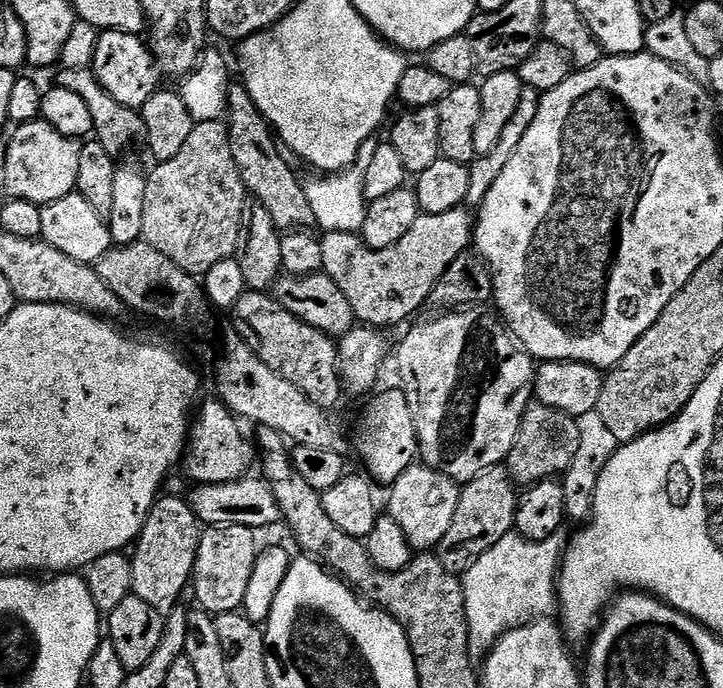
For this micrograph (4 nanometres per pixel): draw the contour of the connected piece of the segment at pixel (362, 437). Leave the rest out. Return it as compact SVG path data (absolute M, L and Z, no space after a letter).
M396 387L379 392L377 391L367 401L369 404L365 406L364 413L360 416L360 425L356 428L356 440L354 436L354 448L355 451L356 448L360 451L360 456L368 467L367 475L373 481L381 480L384 486L390 486L417 459L418 445L414 418L410 414L410 406L406 402L404 391Z

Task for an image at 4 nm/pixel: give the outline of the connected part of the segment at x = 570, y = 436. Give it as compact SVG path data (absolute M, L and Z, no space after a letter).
M535 402L529 404L522 414L520 429L506 461L512 483L527 486L563 477L578 451L578 424L577 417L562 410L554 410L550 406Z

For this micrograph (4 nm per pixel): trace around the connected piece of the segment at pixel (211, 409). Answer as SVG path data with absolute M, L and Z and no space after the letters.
M206 400L199 405L198 415L190 424L188 443L182 457L183 475L196 484L225 484L243 480L249 475L251 468L248 467L251 464L253 467L254 464L253 445L249 437L248 440L244 437L244 432L240 429L241 421L232 415L223 400Z

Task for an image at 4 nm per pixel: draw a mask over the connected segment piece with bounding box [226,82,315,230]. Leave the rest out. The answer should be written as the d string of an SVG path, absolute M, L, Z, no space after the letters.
M234 82L229 85L227 104L228 137L231 139L231 150L235 164L239 167L239 176L243 180L245 191L251 195L253 192L257 203L269 211L277 228L304 230L311 227L315 223L313 207L310 206L304 184L298 180L289 162L284 158L285 153L281 150L271 124L254 105L249 91L242 82Z

